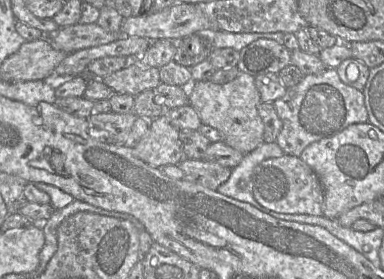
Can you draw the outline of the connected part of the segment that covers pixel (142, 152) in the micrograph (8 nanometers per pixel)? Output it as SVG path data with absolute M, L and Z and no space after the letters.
M166 115L150 120L149 129L146 135L133 144L133 154L152 167L160 168L165 165L179 165L184 159L180 131L168 120Z

